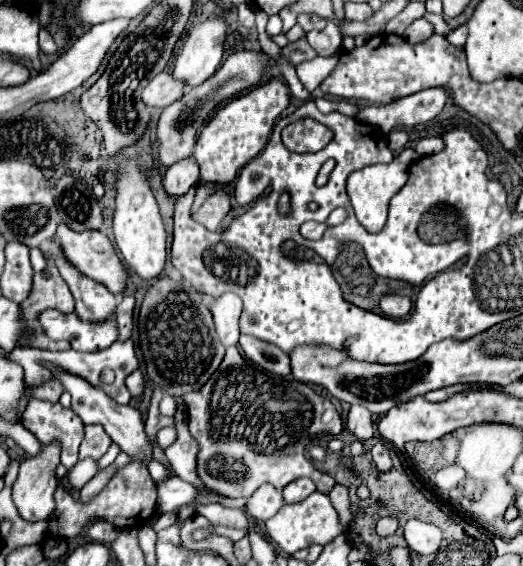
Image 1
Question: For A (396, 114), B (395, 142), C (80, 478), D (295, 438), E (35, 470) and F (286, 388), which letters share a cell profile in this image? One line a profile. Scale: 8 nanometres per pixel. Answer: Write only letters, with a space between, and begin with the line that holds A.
A
B
C
D F
E

